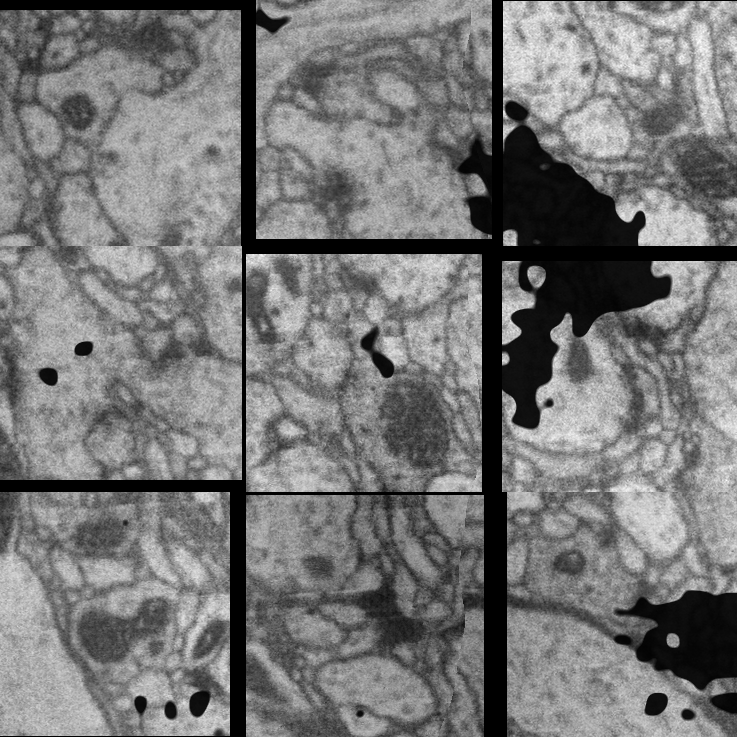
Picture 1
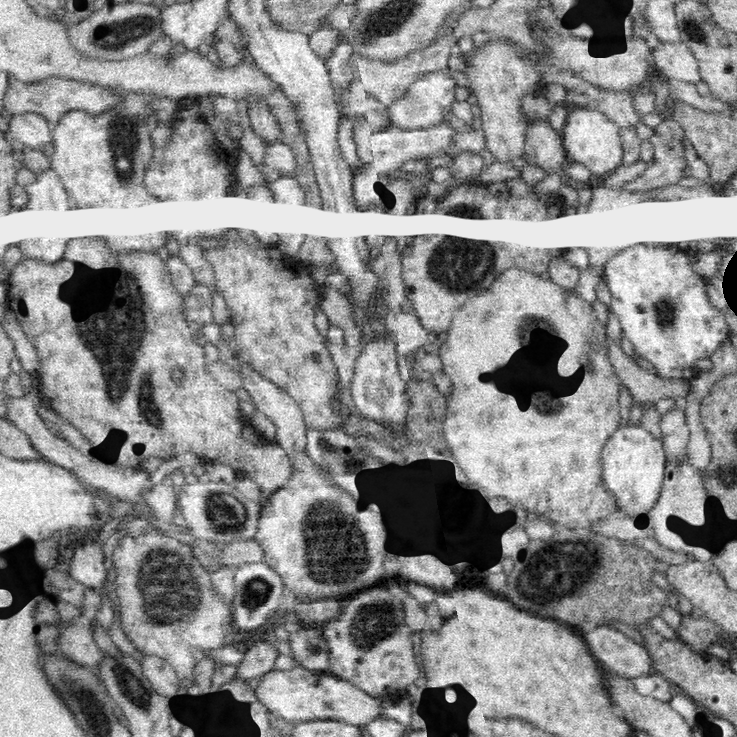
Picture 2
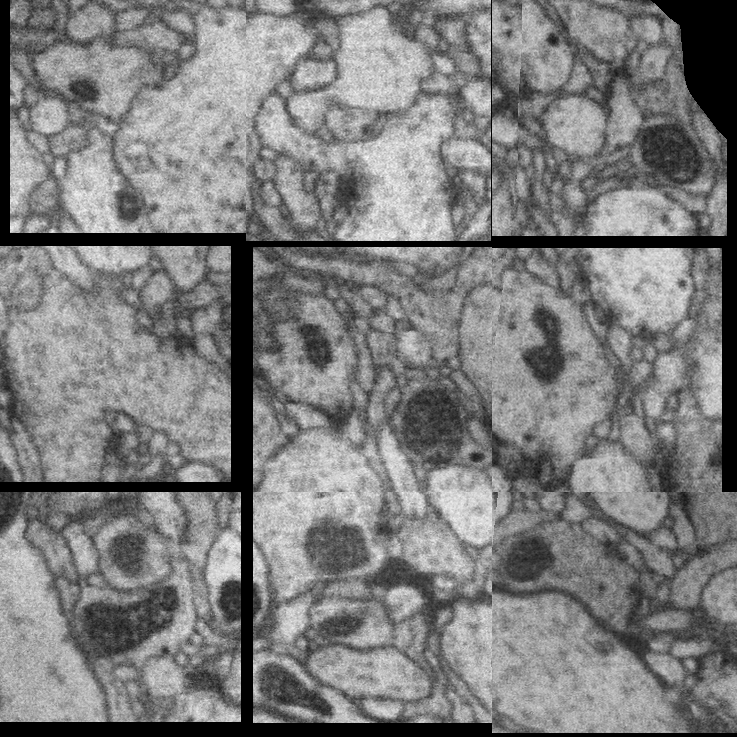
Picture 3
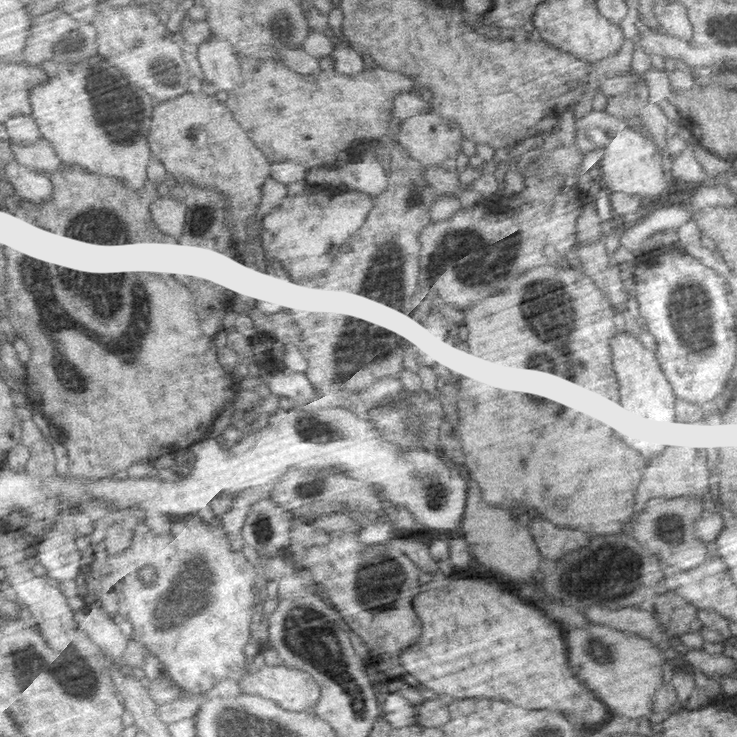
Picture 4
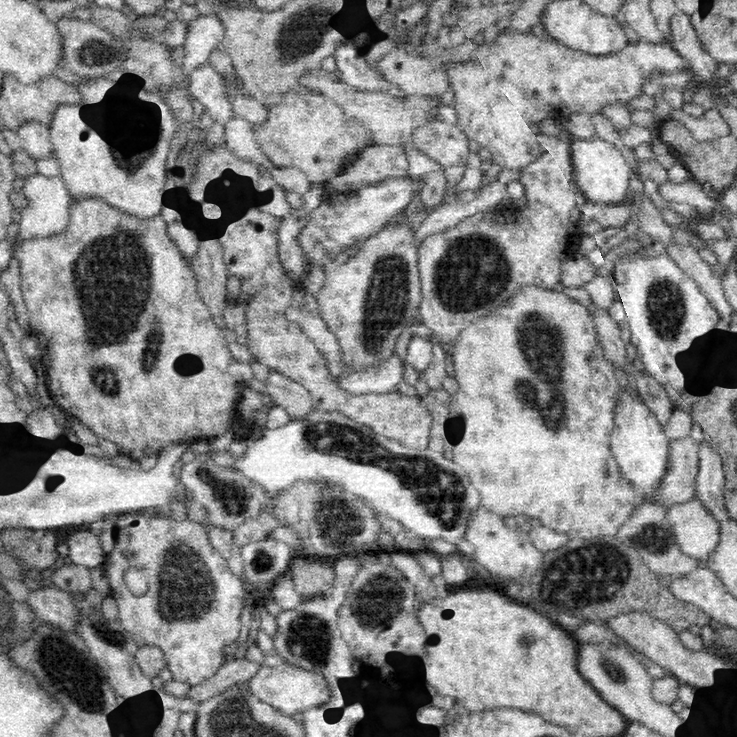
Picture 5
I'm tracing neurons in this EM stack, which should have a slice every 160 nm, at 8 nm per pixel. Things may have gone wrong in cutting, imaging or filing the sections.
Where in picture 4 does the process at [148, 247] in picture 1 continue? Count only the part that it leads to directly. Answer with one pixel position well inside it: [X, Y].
[97, 119]

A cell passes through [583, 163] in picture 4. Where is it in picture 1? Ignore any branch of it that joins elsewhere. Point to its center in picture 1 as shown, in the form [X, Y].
[601, 131]

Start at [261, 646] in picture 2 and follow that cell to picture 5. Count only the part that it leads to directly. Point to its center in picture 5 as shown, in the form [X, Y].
[230, 674]

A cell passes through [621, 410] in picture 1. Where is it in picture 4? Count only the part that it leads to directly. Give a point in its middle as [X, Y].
[535, 419]

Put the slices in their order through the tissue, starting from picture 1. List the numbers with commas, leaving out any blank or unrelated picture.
1, 3, 2, 5, 4

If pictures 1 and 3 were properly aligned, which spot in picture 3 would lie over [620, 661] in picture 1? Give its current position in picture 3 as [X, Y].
[606, 656]

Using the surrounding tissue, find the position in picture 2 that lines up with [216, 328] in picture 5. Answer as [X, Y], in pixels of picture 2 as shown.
[214, 346]

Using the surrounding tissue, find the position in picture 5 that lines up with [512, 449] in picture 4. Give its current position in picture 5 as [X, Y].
[509, 457]

